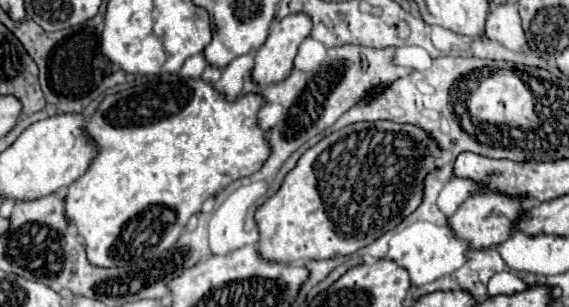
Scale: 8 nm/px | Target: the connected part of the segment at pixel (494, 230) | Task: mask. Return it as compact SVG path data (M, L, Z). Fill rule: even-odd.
M498 192L472 194L448 218L448 226L450 226L450 230L454 232L456 238L468 240L468 246L472 250L494 248L494 244L500 244L502 240L506 240L506 236L512 234L510 224L514 224L514 216L518 216L518 212L522 212L520 202L522 202L520 198L510 198L510 196L504 196L504 194L498 194Z

